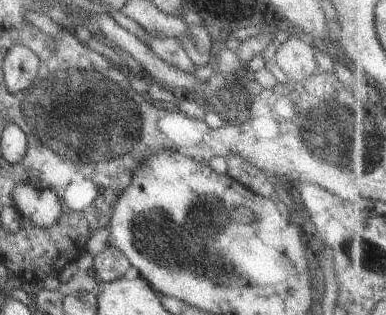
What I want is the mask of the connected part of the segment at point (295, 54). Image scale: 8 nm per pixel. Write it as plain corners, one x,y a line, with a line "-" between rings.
298,33
275,48
271,58
288,80
306,79
317,68
312,48

